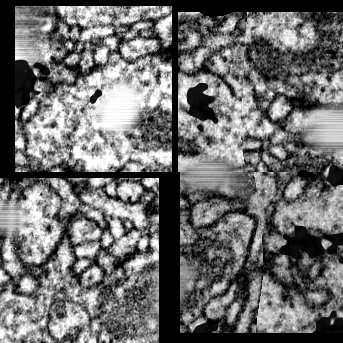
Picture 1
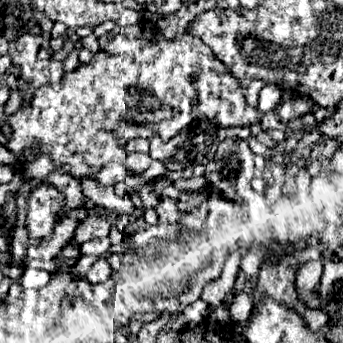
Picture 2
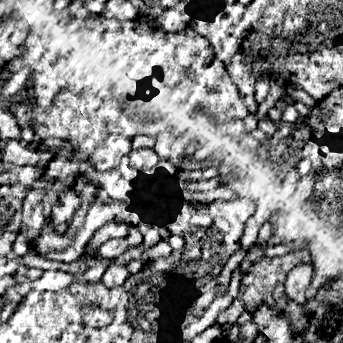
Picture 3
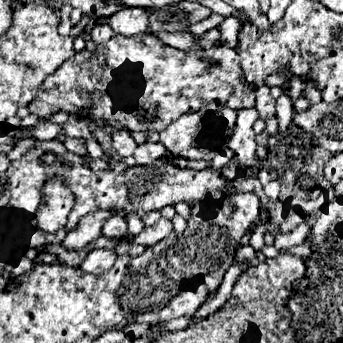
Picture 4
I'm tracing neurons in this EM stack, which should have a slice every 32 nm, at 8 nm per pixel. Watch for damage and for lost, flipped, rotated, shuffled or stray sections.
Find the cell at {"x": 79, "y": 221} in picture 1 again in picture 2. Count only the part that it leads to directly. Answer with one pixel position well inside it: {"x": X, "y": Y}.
{"x": 94, "y": 229}

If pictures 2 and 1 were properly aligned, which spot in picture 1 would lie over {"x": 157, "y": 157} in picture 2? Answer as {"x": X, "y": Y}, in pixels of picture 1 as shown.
{"x": 151, "y": 183}

